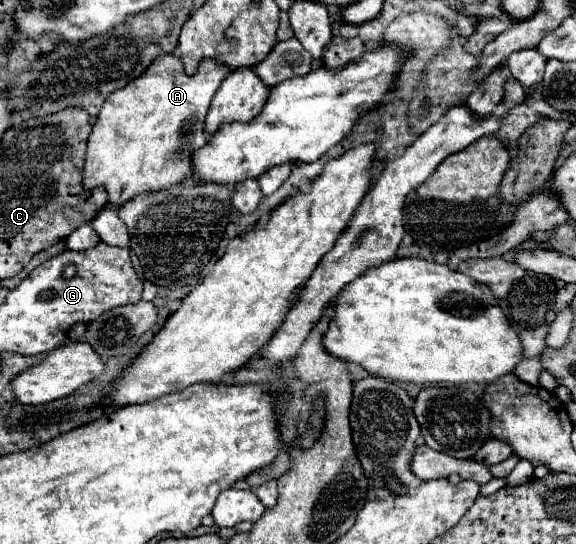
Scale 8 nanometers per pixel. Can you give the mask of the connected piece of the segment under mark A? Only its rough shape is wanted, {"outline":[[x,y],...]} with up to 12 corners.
{"outline":[[163,55],[105,99],[85,189],[109,209],[191,177],[229,69]]}

